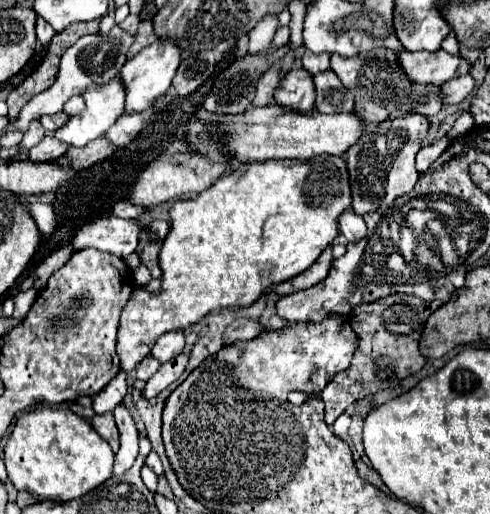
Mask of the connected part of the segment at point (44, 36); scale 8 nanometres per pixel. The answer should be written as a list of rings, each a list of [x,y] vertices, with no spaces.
[[[39,17],[39,19],[37,19],[37,39],[39,39],[39,43],[41,43],[43,47],[47,47],[47,45],[51,43],[53,35],[55,35],[53,27],[49,27],[49,23],[45,23],[45,21]]]

